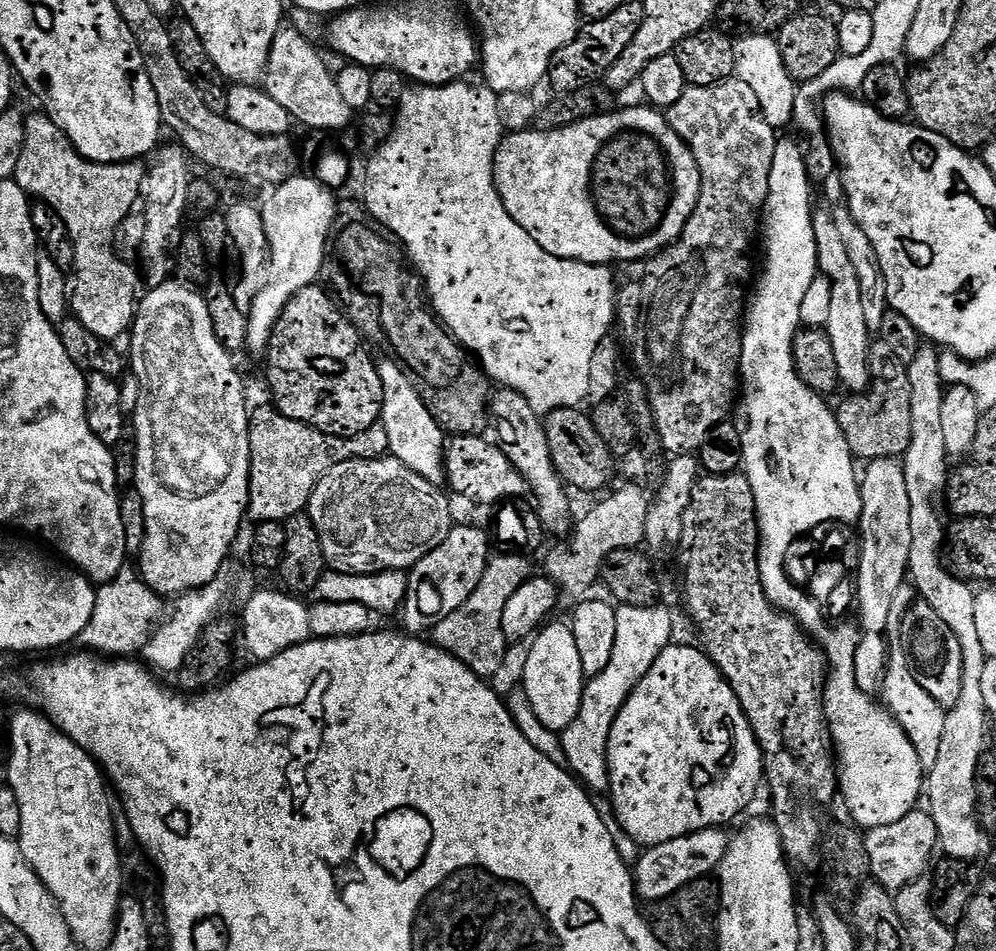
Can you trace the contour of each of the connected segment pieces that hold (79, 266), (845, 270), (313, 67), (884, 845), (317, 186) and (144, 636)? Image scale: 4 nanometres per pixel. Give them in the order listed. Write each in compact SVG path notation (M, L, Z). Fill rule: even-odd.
M39 114L40 116L28 116L26 125L24 127L24 149L18 158L18 166L16 167L15 181L16 185L24 192L27 192L29 197L35 198L39 203L48 205L53 212L57 212L62 218L62 222L66 222L68 233L72 235L72 245L76 251L76 266L74 269L74 279L70 284L70 308L74 313L75 319L82 322L82 326L86 326L86 330L90 330L90 334L98 334L98 338L107 340L109 342L119 341L119 336L129 331L132 326L132 321L136 315L138 307L138 292L136 296L136 276L138 280L138 272L136 272L131 263L125 262L117 258L114 251L116 247L116 231L124 225L126 214L130 214L132 208L137 207L138 201L142 196L142 189L144 186L144 178L146 175L146 168L143 163L129 162L127 164L92 164L85 156L78 154L78 150L66 138L66 134L60 127L54 123L47 114Z
M817 207L812 213L814 222L814 238L818 242L819 271L830 282L830 318L826 331L830 343L834 345L834 363L838 365L838 378L841 385L852 394L868 390L872 382L870 374L870 350L874 343L873 333L866 326L866 317L862 306L862 286L858 282L858 274L850 263L850 253L842 242L842 234L838 230L835 215L826 209Z
M295 26L280 27L270 46L262 87L270 94L270 98L274 98L274 102L279 102L292 115L297 125L321 128L324 132L340 132L351 122L354 110L346 106L342 93L338 91L333 69L328 69L327 62L308 39Z
M913 810L906 818L898 818L898 822L890 822L890 826L878 826L867 829L864 837L866 851L869 854L871 875L875 883L897 892L910 882L921 879L924 872L933 863L932 851L937 851L939 832L935 820L927 811Z
M297 174L284 184L275 185L271 189L272 197L262 204L264 213L264 225L266 226L266 238L268 239L268 274L260 292L254 298L252 308L248 314L248 339L246 341L247 351L263 353L267 349L272 337L272 327L278 322L278 318L284 313L284 308L290 302L294 294L302 289L315 285L320 276L320 267L325 267L326 253L330 248L330 233L333 231L338 215L336 200L331 191L325 188L319 180L311 175Z
M132 566L124 567L110 582L99 585L96 588L94 614L86 626L82 644L88 647L85 649L91 650L96 654L103 654L108 658L128 658L133 654L139 653L144 645L147 644L148 639L152 637L154 625L161 619L160 603L162 603L161 597L145 584L144 579L140 577L139 571Z

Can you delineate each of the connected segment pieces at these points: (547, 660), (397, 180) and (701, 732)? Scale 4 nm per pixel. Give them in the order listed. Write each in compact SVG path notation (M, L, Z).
M548 622L535 633L534 646L531 647L530 658L527 659L522 687L525 690L527 705L532 708L538 721L557 734L562 734L578 718L578 710L582 706L582 694L586 677L582 668L582 655L578 654L578 645L574 634L567 623L552 624Z
M453 82L451 84L433 84L431 86L416 86L405 92L394 120L394 131L368 160L368 173L364 176L363 207L382 226L386 226L393 236L399 238L404 246L412 267L420 273L427 299L434 309L441 324L456 337L457 341L475 359L483 369L489 381L497 385L513 388L535 412L547 414L559 408L574 408L583 405L588 399L590 390L590 361L594 358L594 350L598 350L598 342L609 339L612 319L616 316L616 284L612 281L611 267L602 264L587 264L577 260L554 258L554 254L546 254L510 214L506 214L506 206L502 206L502 198L494 182L494 158L506 133L498 118L498 95L487 86L475 88L469 82Z
M673 642L658 654L654 666L638 682L638 686L630 694L630 698L622 706L614 726L610 730L610 742L608 743L608 792L612 796L612 808L616 811L616 820L620 828L641 846L651 846L670 839L682 838L683 835L694 834L708 829L719 829L727 826L735 816L740 816L752 804L756 791L762 788L766 777L764 775L764 751L760 749L760 743L756 741L756 735L752 733L750 722L738 702L732 687L728 685L716 663L710 659L699 647L687 648L684 644Z

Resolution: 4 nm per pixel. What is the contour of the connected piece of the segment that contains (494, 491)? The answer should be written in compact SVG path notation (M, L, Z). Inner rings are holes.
M483 435L452 436L444 449L444 471L446 484L460 496L476 504L499 505L505 500L523 497L529 491L524 475L512 465L510 458L492 442L487 444Z

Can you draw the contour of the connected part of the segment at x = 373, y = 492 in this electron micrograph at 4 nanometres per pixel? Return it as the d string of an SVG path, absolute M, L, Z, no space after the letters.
M395 458L379 460L347 460L336 464L318 482L308 499L306 511L318 530L325 565L333 572L370 574L411 570L430 550L442 546L454 527L452 508L444 497L443 487L426 482Z

